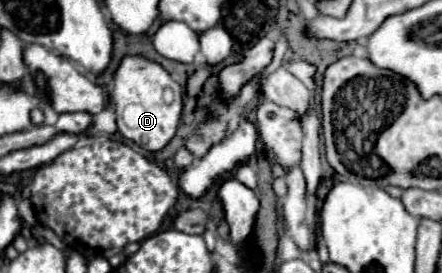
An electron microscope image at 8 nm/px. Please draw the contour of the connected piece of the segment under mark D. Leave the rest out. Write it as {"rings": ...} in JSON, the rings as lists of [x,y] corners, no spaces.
{"rings":[[[140,54],[124,56],[114,72],[110,96],[118,114],[118,132],[124,138],[156,152],[162,150],[176,134],[182,112],[182,88],[158,62]]]}

